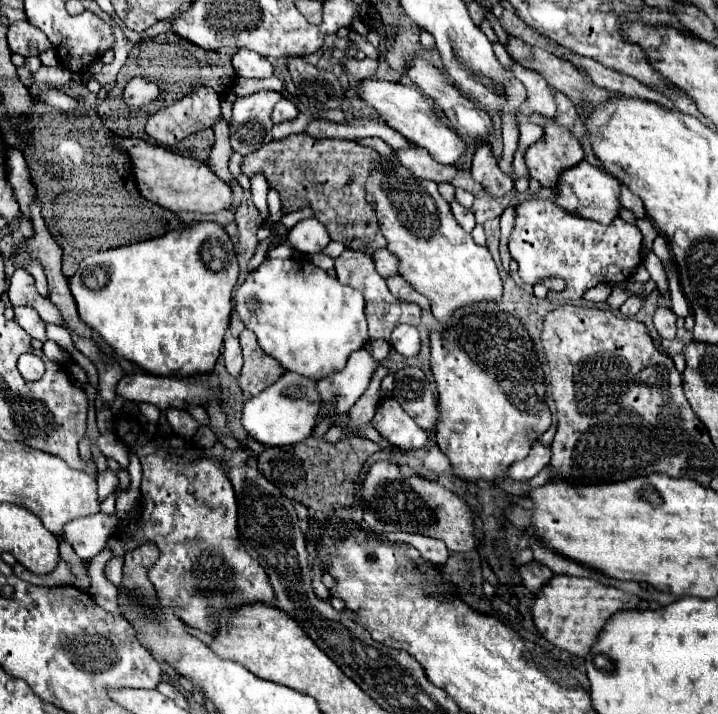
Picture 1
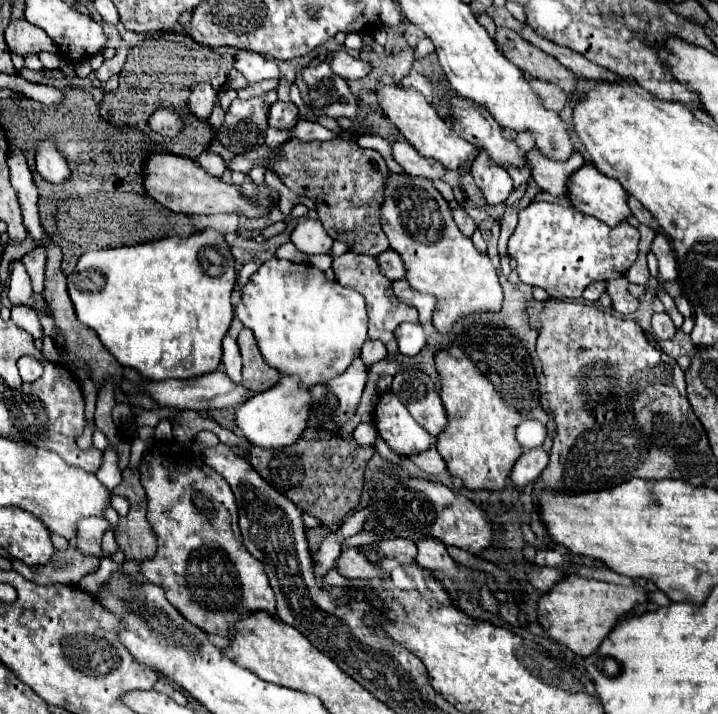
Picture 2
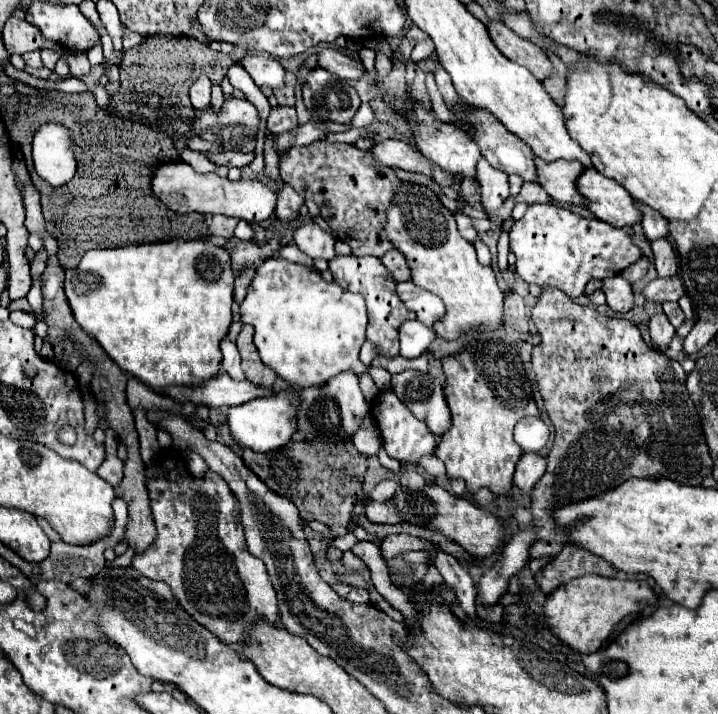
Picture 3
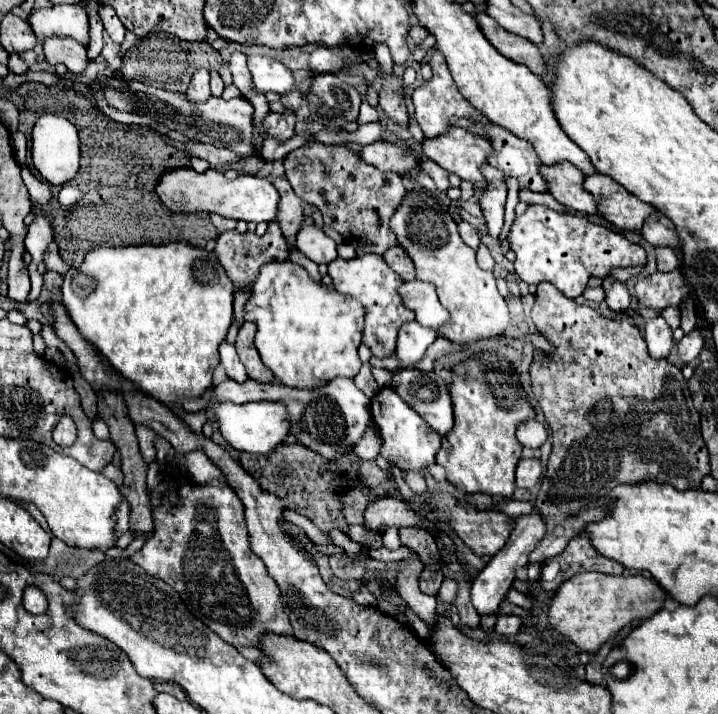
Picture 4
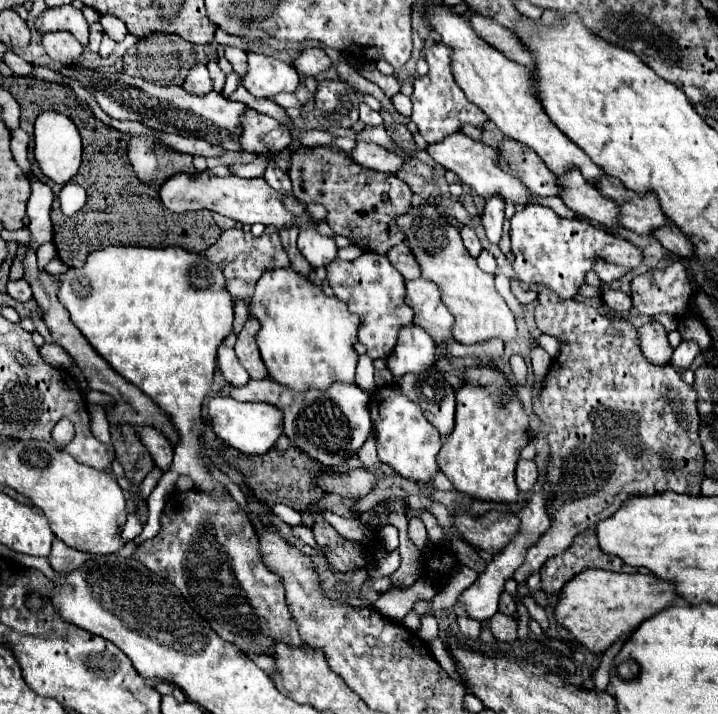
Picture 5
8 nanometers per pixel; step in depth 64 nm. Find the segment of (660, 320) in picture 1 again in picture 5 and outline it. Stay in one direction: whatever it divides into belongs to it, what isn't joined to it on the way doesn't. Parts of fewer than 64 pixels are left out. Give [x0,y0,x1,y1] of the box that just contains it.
[638,322,674,364]

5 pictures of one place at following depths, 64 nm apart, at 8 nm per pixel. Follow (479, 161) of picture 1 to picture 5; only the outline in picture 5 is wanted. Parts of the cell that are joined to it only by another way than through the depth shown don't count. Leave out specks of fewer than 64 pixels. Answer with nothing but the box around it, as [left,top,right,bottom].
[482,194,504,244]

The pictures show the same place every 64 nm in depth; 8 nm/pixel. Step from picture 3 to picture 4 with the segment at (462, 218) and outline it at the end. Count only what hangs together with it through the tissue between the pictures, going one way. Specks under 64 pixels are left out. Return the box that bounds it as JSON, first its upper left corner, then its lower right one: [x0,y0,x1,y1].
[458,220,480,250]

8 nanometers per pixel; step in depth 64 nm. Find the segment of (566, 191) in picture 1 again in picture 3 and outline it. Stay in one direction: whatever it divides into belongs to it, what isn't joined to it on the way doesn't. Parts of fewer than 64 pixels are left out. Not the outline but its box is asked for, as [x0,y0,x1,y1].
[576,168,640,228]

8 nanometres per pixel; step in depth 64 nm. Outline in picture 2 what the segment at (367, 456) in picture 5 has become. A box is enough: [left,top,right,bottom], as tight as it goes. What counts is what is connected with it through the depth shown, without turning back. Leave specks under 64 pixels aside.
[354,422,376,444]

